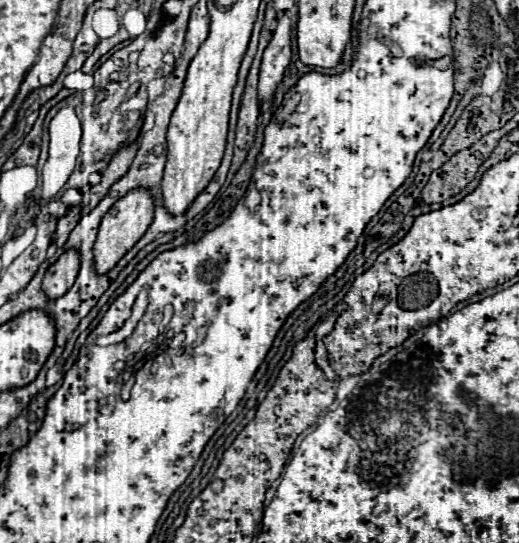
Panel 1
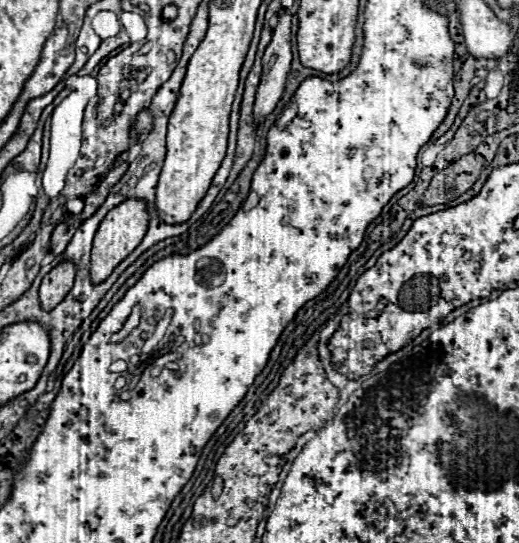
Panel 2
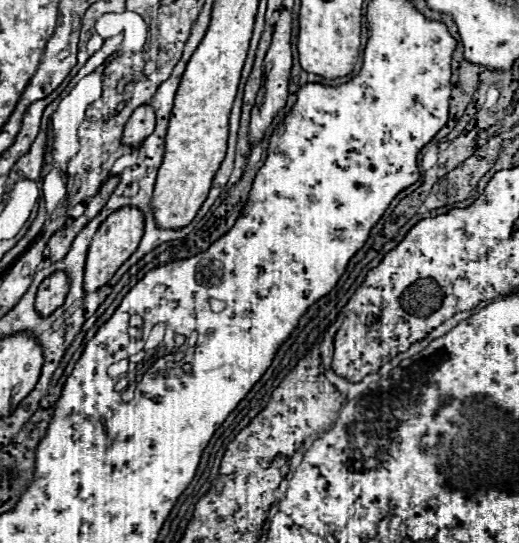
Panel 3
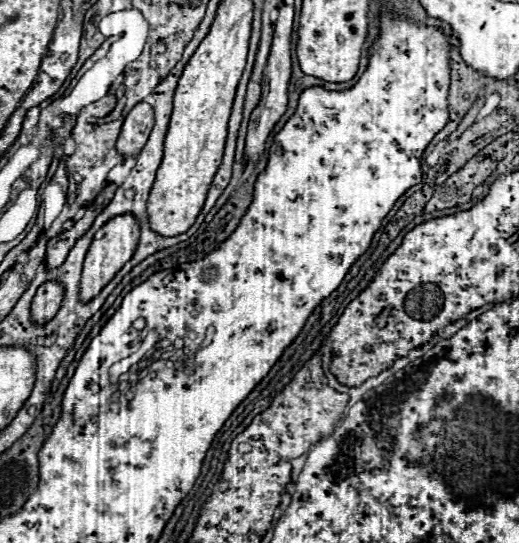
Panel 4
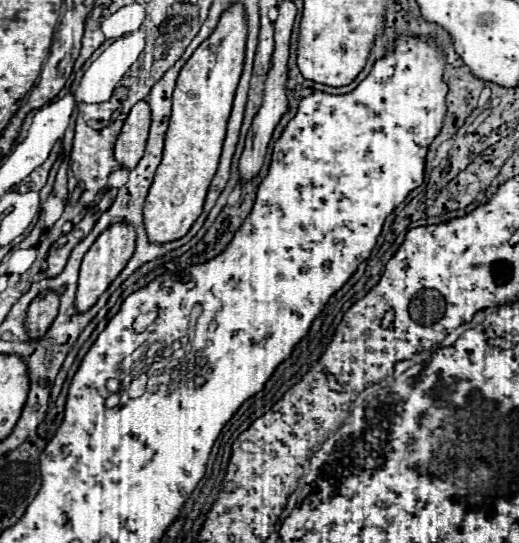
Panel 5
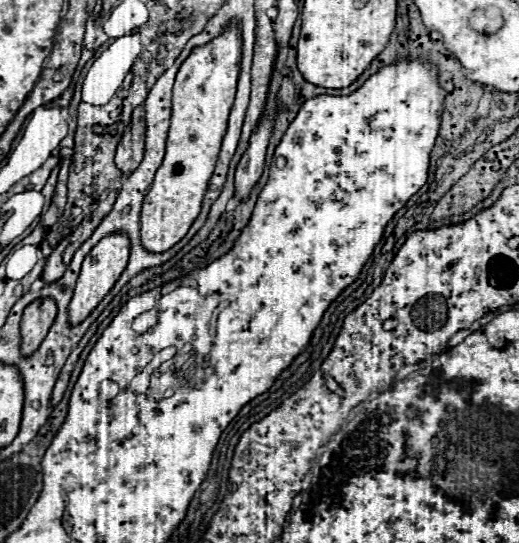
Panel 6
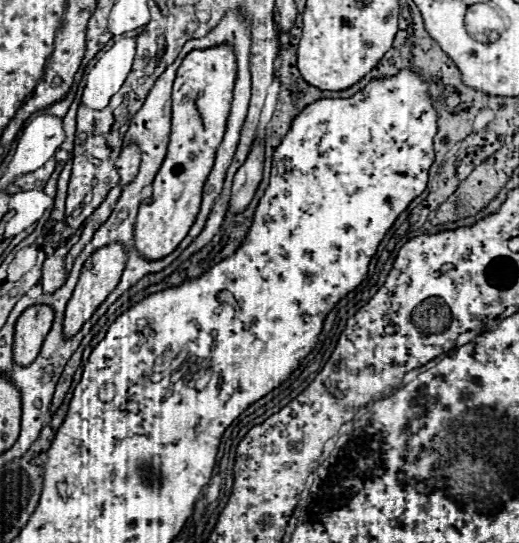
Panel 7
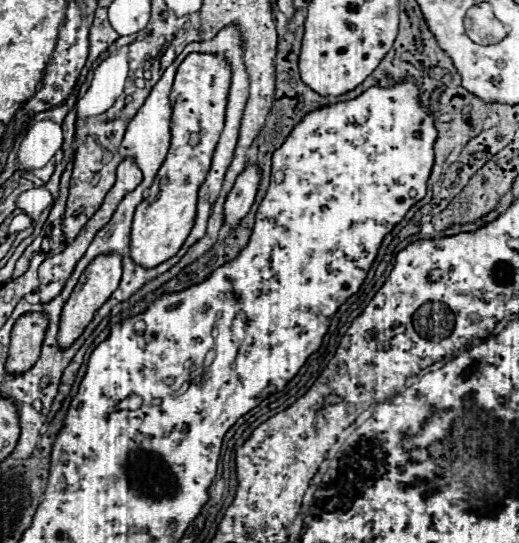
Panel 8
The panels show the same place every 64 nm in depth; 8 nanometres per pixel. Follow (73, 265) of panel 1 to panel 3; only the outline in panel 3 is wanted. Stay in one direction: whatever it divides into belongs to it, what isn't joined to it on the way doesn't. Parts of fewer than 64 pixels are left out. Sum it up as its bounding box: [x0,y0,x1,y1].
[36,272,70,316]

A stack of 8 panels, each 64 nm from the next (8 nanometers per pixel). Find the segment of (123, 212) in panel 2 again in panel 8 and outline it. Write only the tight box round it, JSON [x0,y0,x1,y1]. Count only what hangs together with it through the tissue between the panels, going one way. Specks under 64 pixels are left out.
[58,254,122,350]

